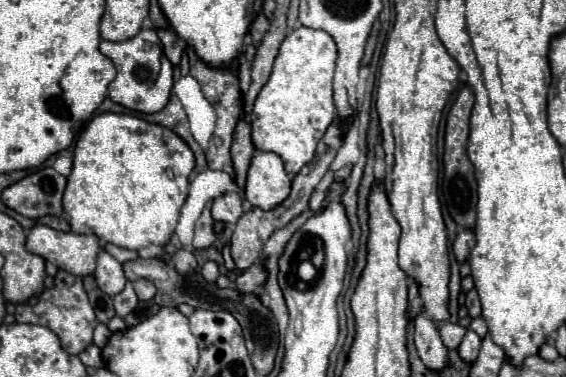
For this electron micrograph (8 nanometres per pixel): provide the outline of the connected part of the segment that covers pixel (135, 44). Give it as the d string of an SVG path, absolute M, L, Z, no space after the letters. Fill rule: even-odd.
M141 30L137 36L123 40L123 42L107 42L103 40L99 50L113 60L117 68L115 80L109 84L109 98L133 112L143 112L143 114L153 114L159 112L171 94L173 88L173 66L163 54L161 40L157 32L151 30Z

